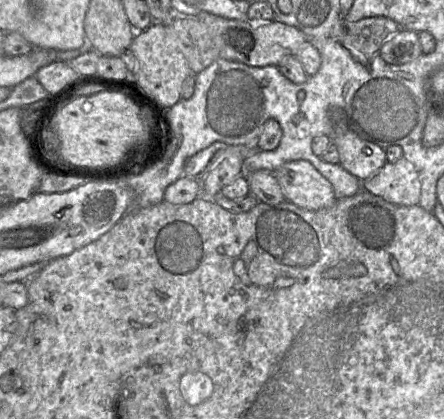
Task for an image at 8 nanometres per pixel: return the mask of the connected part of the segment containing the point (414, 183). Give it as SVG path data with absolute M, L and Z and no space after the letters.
M405 157L386 162L362 184L364 190L397 205L413 206L420 201L419 174L414 164Z

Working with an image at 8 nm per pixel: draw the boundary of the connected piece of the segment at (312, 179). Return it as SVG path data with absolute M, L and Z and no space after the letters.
M306 160L286 162L273 173L285 200L300 208L319 210L337 200L331 183Z

